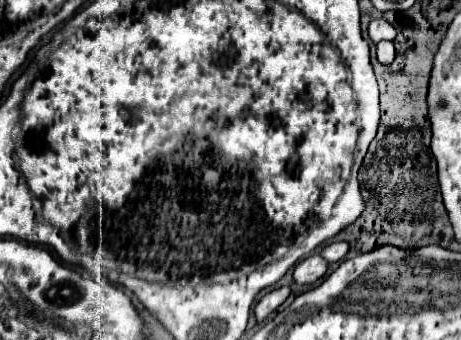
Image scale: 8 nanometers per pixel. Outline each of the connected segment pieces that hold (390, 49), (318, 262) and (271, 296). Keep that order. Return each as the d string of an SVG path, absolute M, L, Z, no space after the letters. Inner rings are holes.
M388 40L378 42L378 44L376 44L376 56L378 56L378 62L380 62L380 64L384 64L384 66L392 64L392 60L394 60L394 56L396 56L394 44L388 42Z
M312 254L308 258L304 258L300 264L296 264L294 268L294 282L296 284L314 284L320 276L324 276L324 272L328 270L328 264L320 258L320 254Z
M288 286L266 292L266 294L260 298L260 302L256 304L256 308L254 308L256 322L262 324L262 322L264 322L264 320L266 320L266 318L288 298L288 294L290 294L290 288L288 288Z

